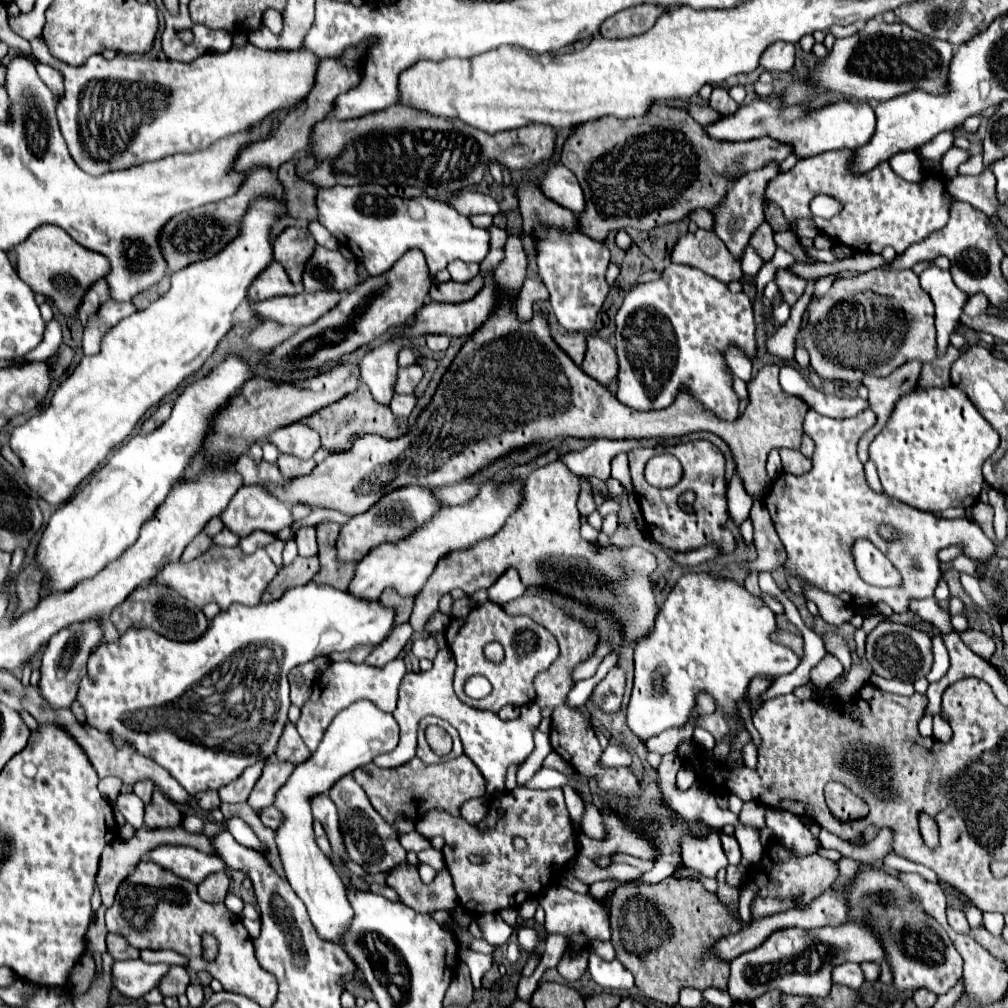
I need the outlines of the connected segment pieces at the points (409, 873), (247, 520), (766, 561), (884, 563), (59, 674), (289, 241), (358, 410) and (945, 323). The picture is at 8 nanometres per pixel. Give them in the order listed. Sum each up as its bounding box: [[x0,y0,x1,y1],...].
[[386,862,458,914],[220,486,292,538],[750,500,784,572],[852,540,900,586],[40,620,102,708],[274,228,316,284],[302,382,408,448],[920,266,968,356]]

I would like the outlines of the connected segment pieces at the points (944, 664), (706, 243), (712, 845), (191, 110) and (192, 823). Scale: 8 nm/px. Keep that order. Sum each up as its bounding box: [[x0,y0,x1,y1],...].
[[926,634,948,682],[672,230,744,284],[682,834,728,878],[32,36,320,176],[182,816,204,834]]

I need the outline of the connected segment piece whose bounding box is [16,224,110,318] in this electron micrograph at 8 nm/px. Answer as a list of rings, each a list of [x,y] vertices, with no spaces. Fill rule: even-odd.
[[[40,226],[36,228],[30,238],[16,246],[18,256],[18,276],[38,294],[44,294],[52,300],[52,304],[66,316],[74,318],[78,314],[78,306],[84,300],[88,288],[104,278],[110,272],[110,262],[104,254],[86,250],[84,246],[76,244],[62,228],[58,226]]]

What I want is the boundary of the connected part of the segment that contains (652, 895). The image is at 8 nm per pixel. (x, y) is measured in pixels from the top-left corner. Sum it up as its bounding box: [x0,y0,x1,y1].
[612,878,742,1006]

